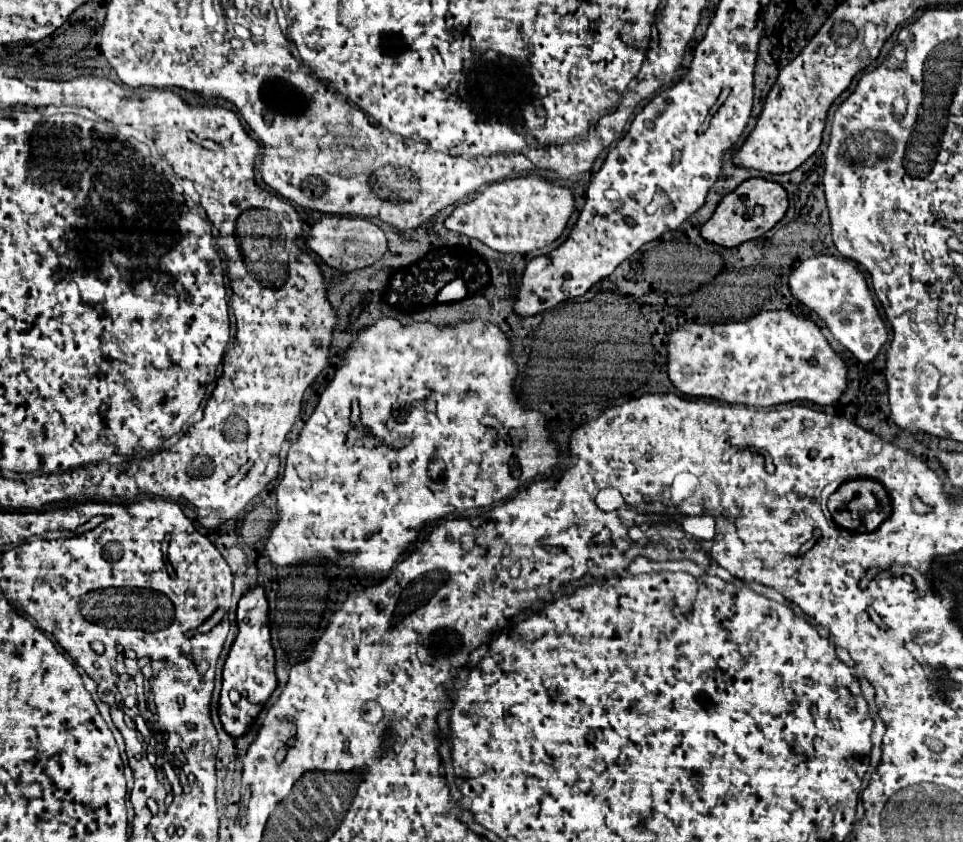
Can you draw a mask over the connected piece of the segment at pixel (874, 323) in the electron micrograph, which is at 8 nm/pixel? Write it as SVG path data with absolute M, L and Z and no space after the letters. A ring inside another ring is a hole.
M833 256L809 258L789 274L789 290L791 296L815 312L827 324L835 340L853 352L861 362L875 360L877 352L887 342L887 328L875 308L873 296L869 294L865 276L853 262Z

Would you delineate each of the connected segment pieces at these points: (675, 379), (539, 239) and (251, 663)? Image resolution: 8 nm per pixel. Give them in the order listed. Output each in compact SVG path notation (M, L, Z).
M791 310L761 312L745 322L731 322L723 326L689 324L669 334L667 350L669 350L669 364L667 364L669 378L675 384L675 388L679 388L683 394L689 396L715 398L729 404L745 404L755 408L795 400L807 400L825 406L837 402L847 386L845 362L827 344L819 326L809 318L793 314Z
M529 174L509 178L487 186L477 198L461 204L445 220L453 232L477 238L497 252L533 252L557 240L573 212L573 196L569 190L551 184L549 180Z
M261 586L255 590L249 590L237 610L237 638L229 650L229 656L223 666L223 688L221 688L221 700L219 700L219 718L225 728L225 732L231 738L241 738L249 730L251 722L257 718L273 690L277 688L277 676L275 676L275 658L271 648L271 636L269 636L269 620L267 620L267 598Z

